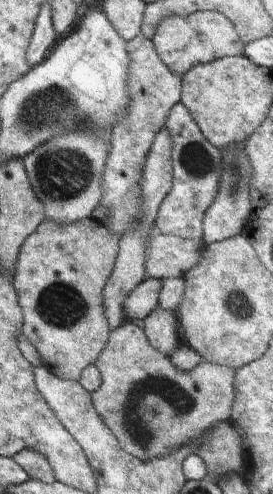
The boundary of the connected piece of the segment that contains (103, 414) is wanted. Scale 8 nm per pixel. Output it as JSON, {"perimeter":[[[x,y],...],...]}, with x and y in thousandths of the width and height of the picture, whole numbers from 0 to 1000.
{"perimeter":[[[462,648],[425,668],[407,670],[396,692],[344,739],[370,757],[370,779],[333,794],[352,834],[432,889],[440,903],[524,933],[582,925],[637,905],[692,897],[799,856],[835,854],[846,844],[857,747],[751,731],[700,751],[652,749],[615,723],[549,700],[524,666],[484,648]]]}

